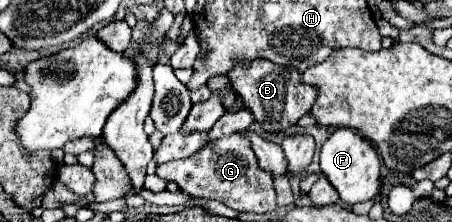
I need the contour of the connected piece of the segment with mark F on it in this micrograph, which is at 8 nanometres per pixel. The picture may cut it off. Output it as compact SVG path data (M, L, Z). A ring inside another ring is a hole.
M336 129L328 137L328 141L324 143L322 153L320 153L320 169L346 205L356 205L356 203L374 199L378 195L380 167L382 167L382 161L378 157L376 149L352 129Z

